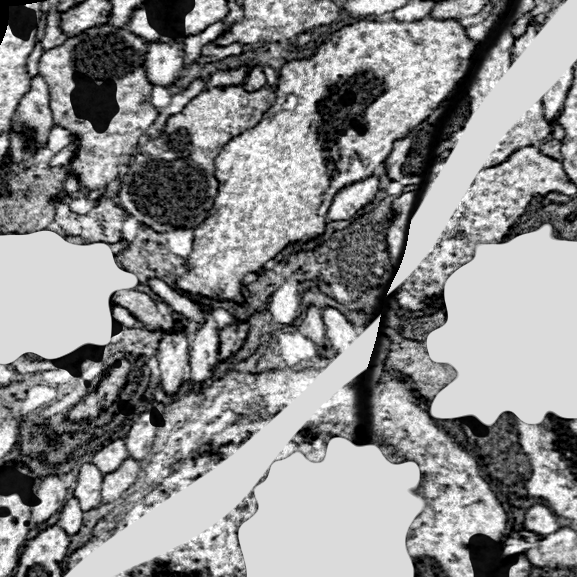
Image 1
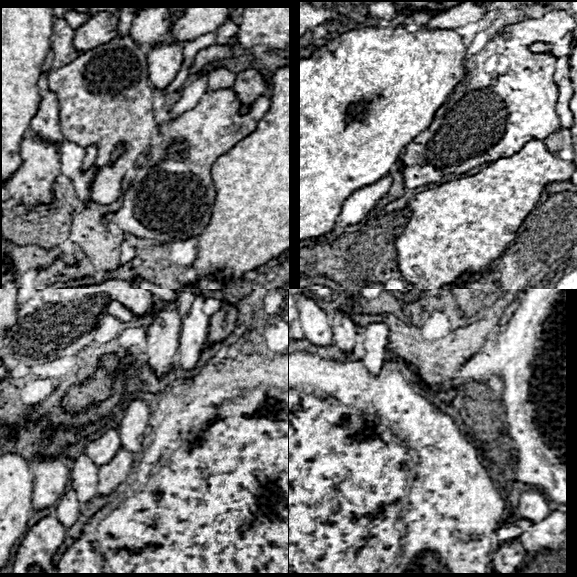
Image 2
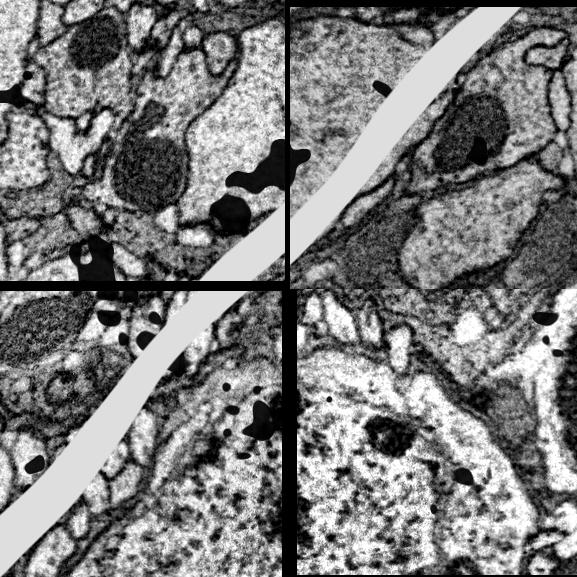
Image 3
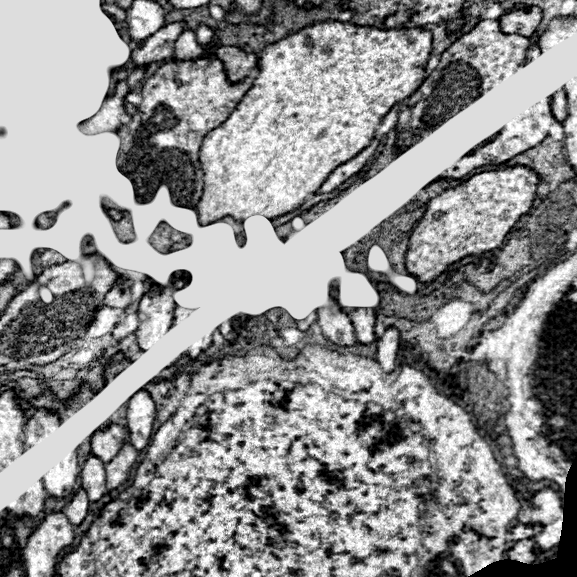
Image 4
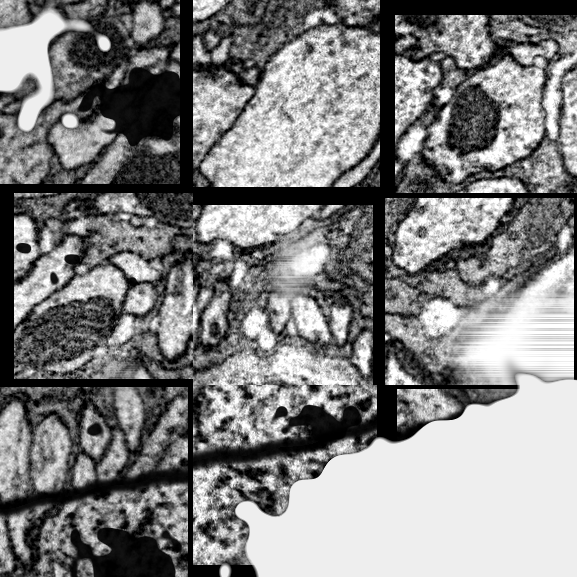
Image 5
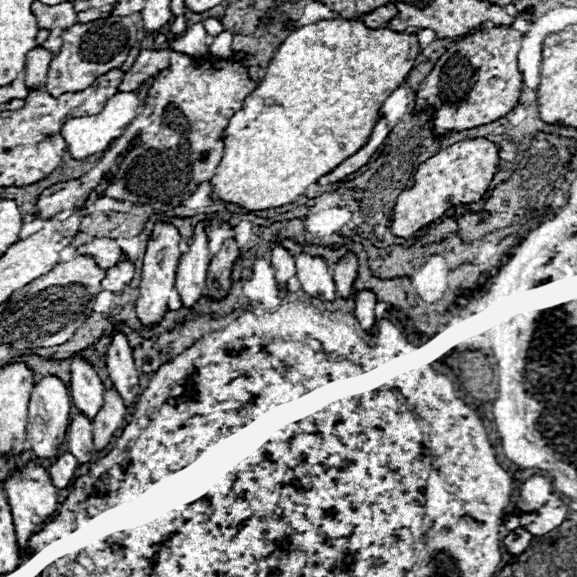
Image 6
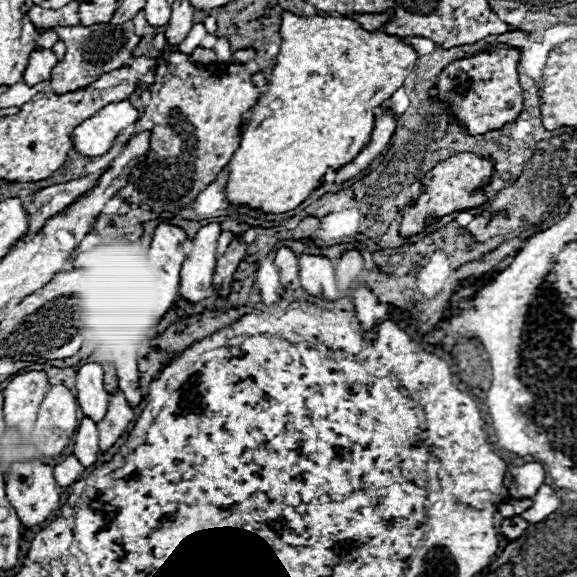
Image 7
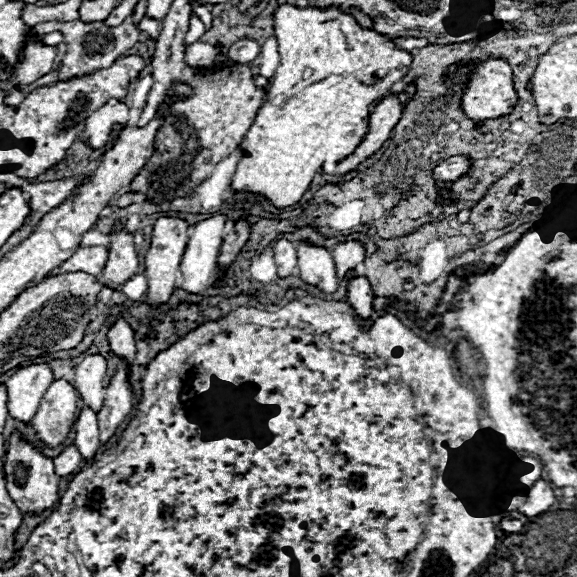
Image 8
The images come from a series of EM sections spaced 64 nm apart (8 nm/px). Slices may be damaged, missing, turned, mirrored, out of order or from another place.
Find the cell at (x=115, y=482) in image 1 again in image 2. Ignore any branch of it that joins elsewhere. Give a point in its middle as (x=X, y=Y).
(x=116, y=472)

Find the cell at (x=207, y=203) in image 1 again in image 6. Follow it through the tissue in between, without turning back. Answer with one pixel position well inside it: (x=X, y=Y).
(x=189, y=105)

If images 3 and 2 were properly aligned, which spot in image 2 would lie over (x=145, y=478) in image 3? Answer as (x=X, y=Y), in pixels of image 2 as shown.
(x=133, y=456)

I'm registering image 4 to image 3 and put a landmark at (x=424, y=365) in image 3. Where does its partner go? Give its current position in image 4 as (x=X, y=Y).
(x=411, y=368)

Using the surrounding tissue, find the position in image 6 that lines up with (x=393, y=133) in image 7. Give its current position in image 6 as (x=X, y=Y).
(x=389, y=125)

